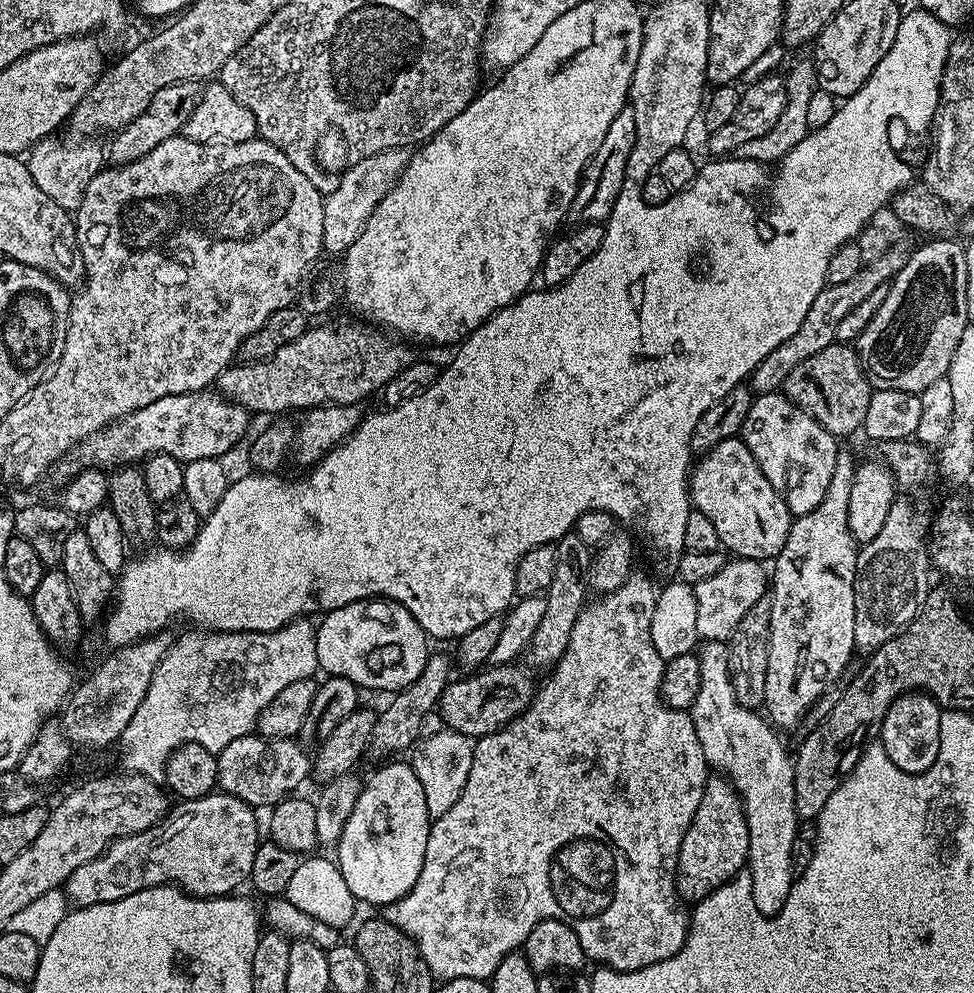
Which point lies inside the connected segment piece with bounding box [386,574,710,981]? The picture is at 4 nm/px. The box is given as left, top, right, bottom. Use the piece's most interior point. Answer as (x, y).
(575, 811)

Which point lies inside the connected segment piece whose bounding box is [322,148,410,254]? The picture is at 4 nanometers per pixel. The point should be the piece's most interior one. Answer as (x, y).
(363, 184)

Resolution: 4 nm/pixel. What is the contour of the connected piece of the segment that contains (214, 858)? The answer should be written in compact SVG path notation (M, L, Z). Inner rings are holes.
M213 790L197 800L180 800L177 805L177 808L176 805L169 807L168 815L160 823L150 826L150 830L115 840L108 851L86 862L86 866L78 866L78 870L70 874L66 885L69 901L77 908L85 908L118 902L122 898L130 898L130 894L138 894L138 890L163 884L182 888L189 896L227 896L235 893L239 889L236 887L249 879L255 852L262 843L260 828L256 825L257 813L252 805L219 790Z

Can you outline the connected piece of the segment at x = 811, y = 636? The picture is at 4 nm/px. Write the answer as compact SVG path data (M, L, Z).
M844 450L837 451L834 475L830 477L830 486L826 490L822 502L818 502L818 506L814 506L814 510L810 510L810 514L802 514L793 519L790 534L786 538L786 546L782 546L780 553L774 557L776 569L771 569L770 572L770 599L772 602L770 606L770 650L768 651L768 665L766 666L766 694L764 695L762 708L767 719L780 730L796 728L800 723L802 725L805 723L808 712L824 697L824 693L835 685L832 683L847 668L848 662L852 658L852 652L857 651L856 639L854 638L854 590L856 589L856 553L858 545L856 539L850 534L850 486L854 482L857 467L857 461L852 461L850 453L844 452Z

